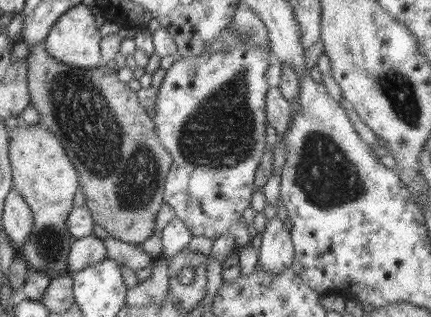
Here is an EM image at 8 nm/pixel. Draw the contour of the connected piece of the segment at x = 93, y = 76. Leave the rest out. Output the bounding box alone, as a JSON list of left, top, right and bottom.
[26,43,172,246]

